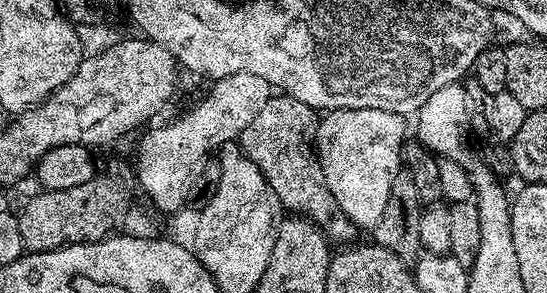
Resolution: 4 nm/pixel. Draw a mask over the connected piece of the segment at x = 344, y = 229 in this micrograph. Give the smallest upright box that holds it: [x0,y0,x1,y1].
[236,92,356,244]

